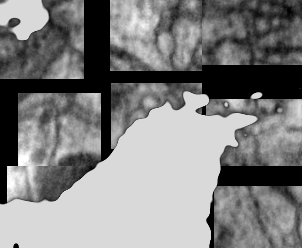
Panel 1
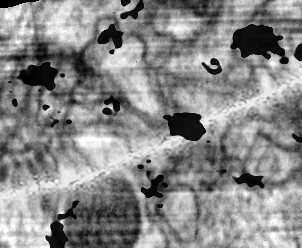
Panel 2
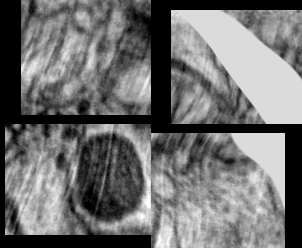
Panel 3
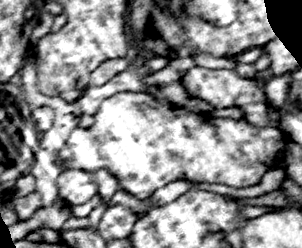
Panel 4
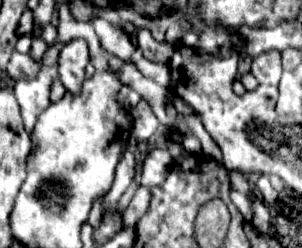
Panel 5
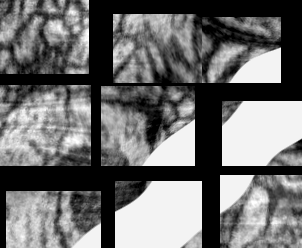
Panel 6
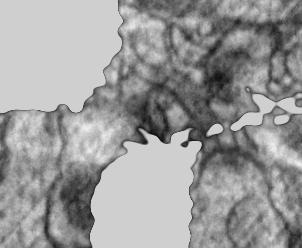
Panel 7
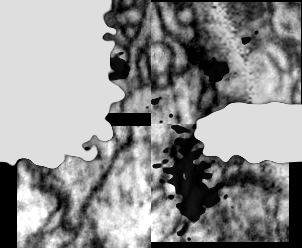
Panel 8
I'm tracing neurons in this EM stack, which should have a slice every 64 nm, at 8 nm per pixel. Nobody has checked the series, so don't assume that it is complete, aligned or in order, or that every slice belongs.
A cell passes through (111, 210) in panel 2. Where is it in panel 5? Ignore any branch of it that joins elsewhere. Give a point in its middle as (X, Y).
(77, 141)

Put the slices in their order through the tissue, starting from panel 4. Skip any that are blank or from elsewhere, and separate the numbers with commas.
4, 8, 5, 7, 6, 1, 3, 2

